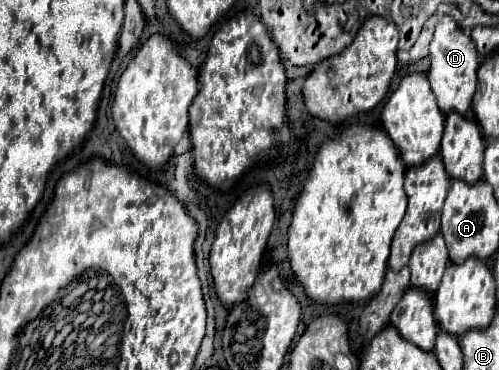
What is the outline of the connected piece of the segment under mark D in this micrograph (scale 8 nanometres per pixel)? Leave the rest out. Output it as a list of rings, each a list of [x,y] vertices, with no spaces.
[[[443,16],[443,20],[435,28],[435,36],[431,42],[431,68],[427,72],[441,112],[457,112],[465,116],[471,110],[471,100],[477,90],[477,70],[479,52],[473,46],[471,36],[451,16]]]

